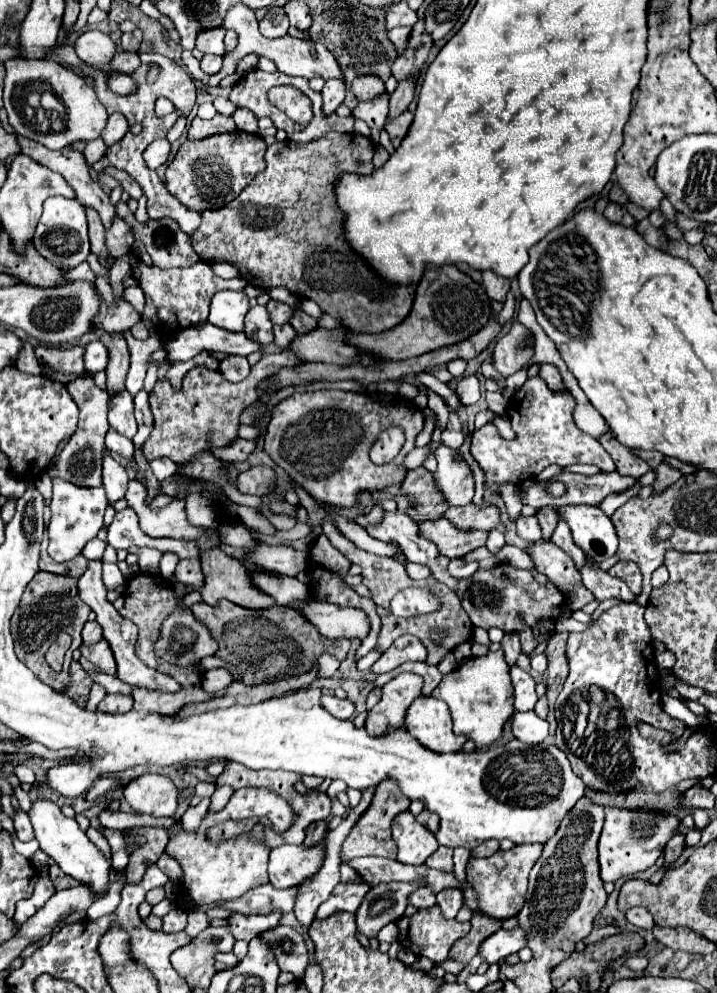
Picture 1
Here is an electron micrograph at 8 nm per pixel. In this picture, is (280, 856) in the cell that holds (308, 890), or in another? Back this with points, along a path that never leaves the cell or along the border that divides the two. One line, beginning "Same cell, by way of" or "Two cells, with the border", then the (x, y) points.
Two cells, with the border (297, 886), (299, 883), (303, 883), (303, 881), (315, 875), (323, 866), (325, 842)

